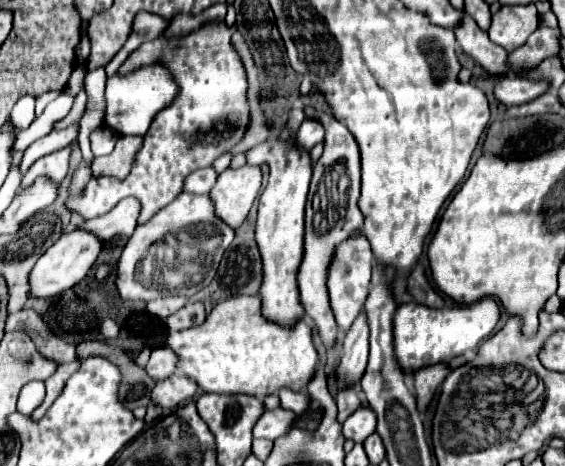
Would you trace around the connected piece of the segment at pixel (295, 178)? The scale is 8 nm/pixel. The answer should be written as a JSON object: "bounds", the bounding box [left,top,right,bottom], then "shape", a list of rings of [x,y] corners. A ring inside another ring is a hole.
{"bounds":[246,139,312,327],"shape":[[[280,139],[265,141],[246,152],[247,163],[253,165],[264,162],[270,165],[270,183],[264,189],[264,195],[260,195],[258,205],[258,219],[254,229],[254,239],[258,243],[258,251],[262,255],[262,287],[258,291],[258,297],[262,299],[262,315],[270,319],[272,323],[278,323],[280,327],[294,327],[298,319],[304,317],[302,301],[298,295],[298,267],[302,263],[302,235],[304,235],[304,205],[308,195],[308,185],[312,177],[312,163],[310,155],[306,151],[298,151],[294,147],[294,141],[282,143]]]}

